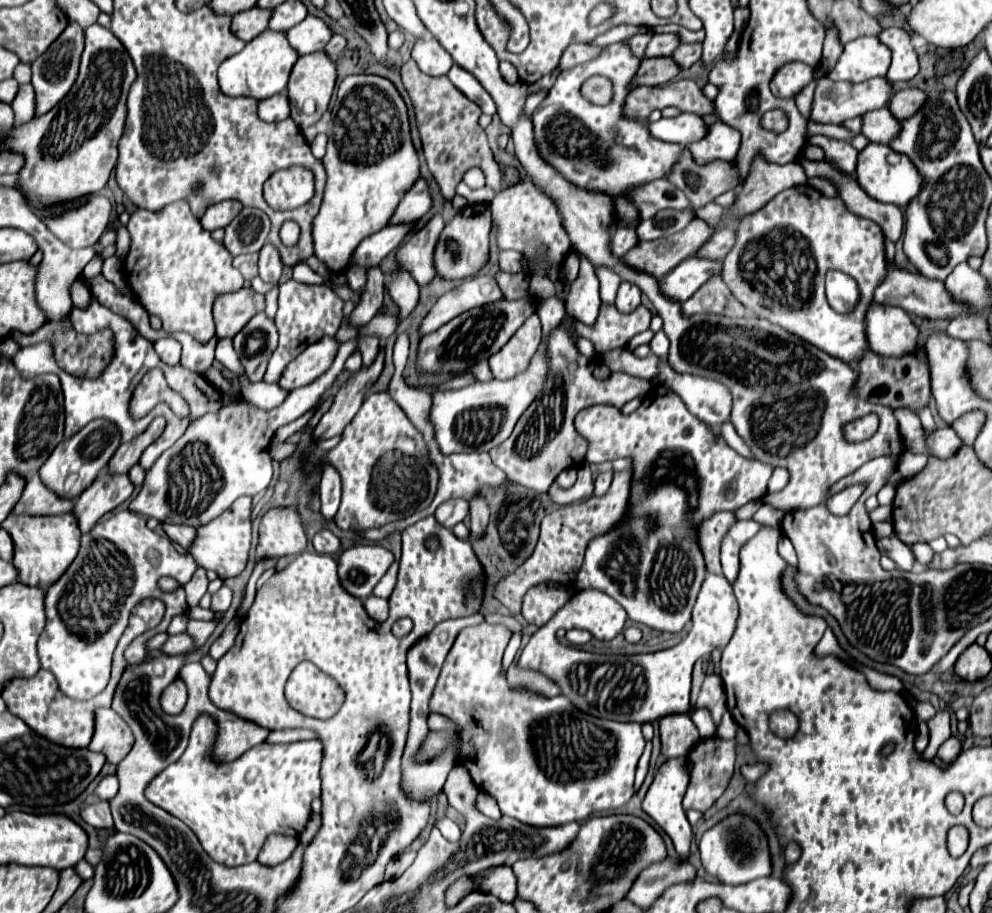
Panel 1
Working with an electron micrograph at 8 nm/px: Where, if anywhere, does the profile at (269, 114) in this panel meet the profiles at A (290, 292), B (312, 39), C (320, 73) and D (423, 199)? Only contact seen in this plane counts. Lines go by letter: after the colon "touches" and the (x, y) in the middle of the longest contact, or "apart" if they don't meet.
A: apart
B: apart
C: touches (288, 103)
D: apart

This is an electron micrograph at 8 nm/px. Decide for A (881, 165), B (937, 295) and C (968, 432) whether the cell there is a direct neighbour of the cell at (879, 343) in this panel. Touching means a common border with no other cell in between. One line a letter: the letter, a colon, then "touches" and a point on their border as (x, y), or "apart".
A: apart
B: touches (895, 306)
C: apart

